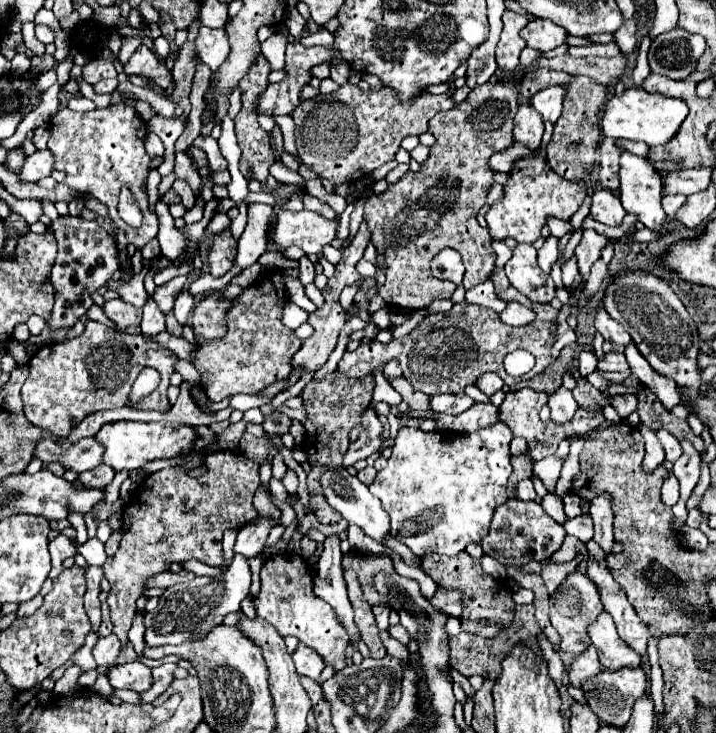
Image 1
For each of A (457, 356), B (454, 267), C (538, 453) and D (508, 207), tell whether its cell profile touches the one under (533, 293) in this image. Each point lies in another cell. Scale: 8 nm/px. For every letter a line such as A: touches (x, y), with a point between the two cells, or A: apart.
A: touches (531, 300)
B: apart
C: apart
D: touches (525, 242)

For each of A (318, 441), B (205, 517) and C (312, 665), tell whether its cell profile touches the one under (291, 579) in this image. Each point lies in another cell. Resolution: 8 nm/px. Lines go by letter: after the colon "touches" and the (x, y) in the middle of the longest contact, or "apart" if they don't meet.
A: apart
B: apart
C: touches (314, 651)

